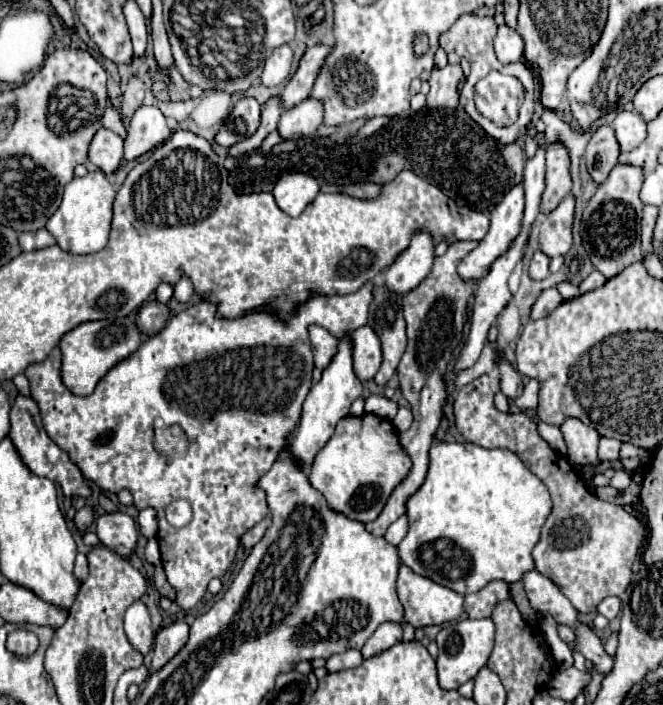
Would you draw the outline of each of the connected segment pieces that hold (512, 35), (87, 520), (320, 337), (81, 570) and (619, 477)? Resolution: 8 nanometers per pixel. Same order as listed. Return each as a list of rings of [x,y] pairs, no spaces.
[[[500,25],[494,39],[494,49],[500,63],[514,63],[522,59],[524,43],[516,31],[512,31],[508,25]]]
[[[90,507],[80,509],[80,511],[76,513],[76,517],[74,517],[74,525],[76,525],[76,529],[78,529],[80,535],[86,533],[86,529],[92,525],[92,521],[94,521],[94,515],[92,515],[92,509],[90,509]]]
[[[310,325],[308,333],[310,333],[310,347],[314,353],[314,363],[318,369],[324,369],[332,361],[334,353],[338,351],[336,349],[338,339],[320,325]]]
[[[78,553],[78,559],[76,559],[76,565],[74,565],[74,577],[76,581],[84,581],[88,575],[88,563],[86,563],[86,555],[84,553]]]
[[[624,469],[616,471],[616,475],[610,479],[610,485],[616,487],[616,489],[626,489],[630,485],[630,473],[624,471]]]

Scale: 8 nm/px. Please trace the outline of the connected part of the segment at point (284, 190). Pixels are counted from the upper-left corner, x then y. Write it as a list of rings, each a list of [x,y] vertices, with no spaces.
[[[286,173],[276,181],[272,193],[284,213],[298,217],[318,195],[318,181],[306,173]]]

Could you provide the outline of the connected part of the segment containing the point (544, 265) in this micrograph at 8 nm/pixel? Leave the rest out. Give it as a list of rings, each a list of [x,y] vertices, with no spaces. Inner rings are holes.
[[[540,249],[532,255],[532,261],[530,261],[530,277],[532,279],[546,279],[550,275],[548,271],[548,263],[550,263],[550,257],[544,255]]]

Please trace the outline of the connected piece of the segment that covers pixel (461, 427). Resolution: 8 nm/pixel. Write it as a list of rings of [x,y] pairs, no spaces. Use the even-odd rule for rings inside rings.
[[[482,375],[462,387],[454,401],[456,427],[470,443],[486,449],[510,449],[538,479],[544,481],[554,507],[542,527],[540,543],[532,551],[536,571],[552,579],[580,613],[594,613],[600,599],[622,595],[630,585],[632,565],[642,547],[646,529],[638,517],[624,511],[624,507],[606,503],[592,491],[586,491],[586,485],[574,473],[572,465],[538,435],[536,423],[530,417],[524,413],[498,411],[494,407],[498,385],[498,375]]]

